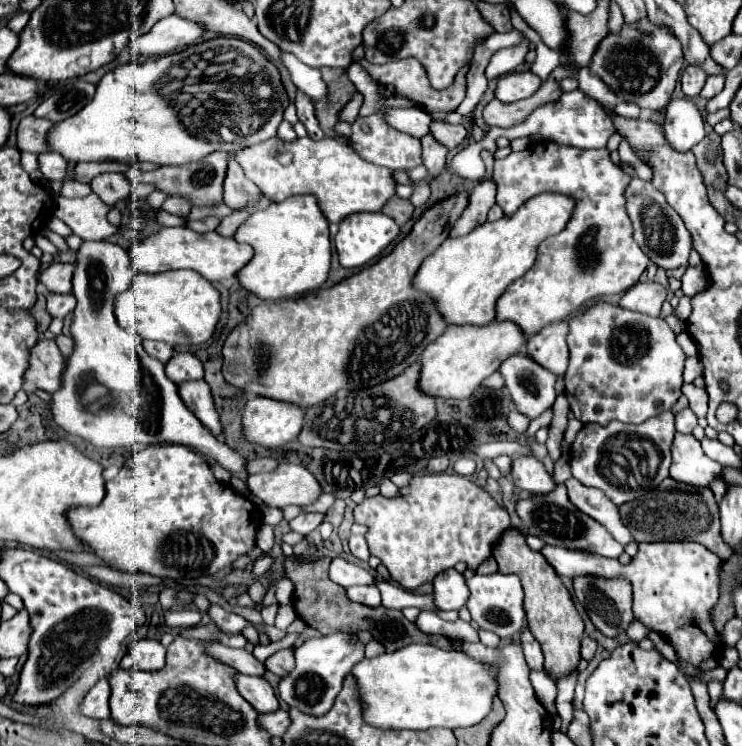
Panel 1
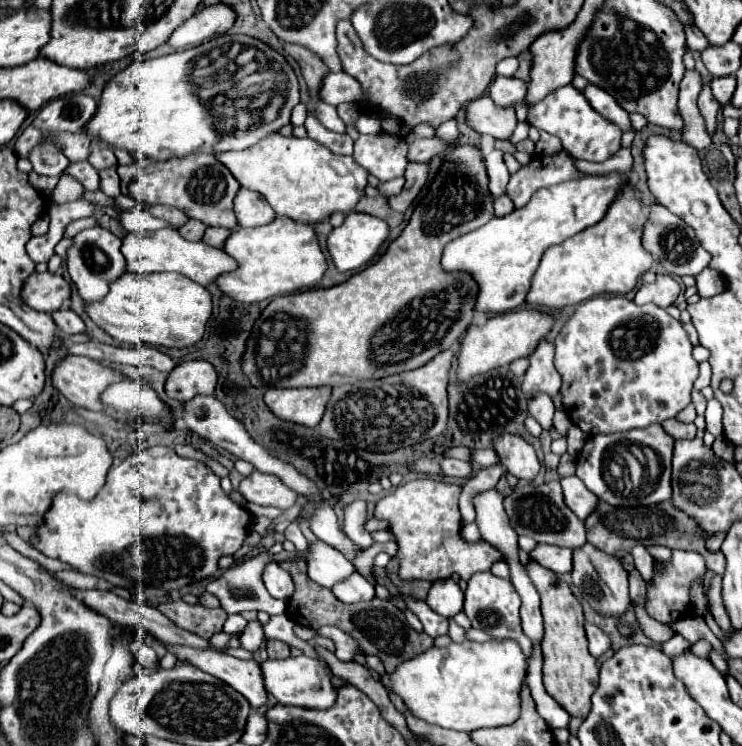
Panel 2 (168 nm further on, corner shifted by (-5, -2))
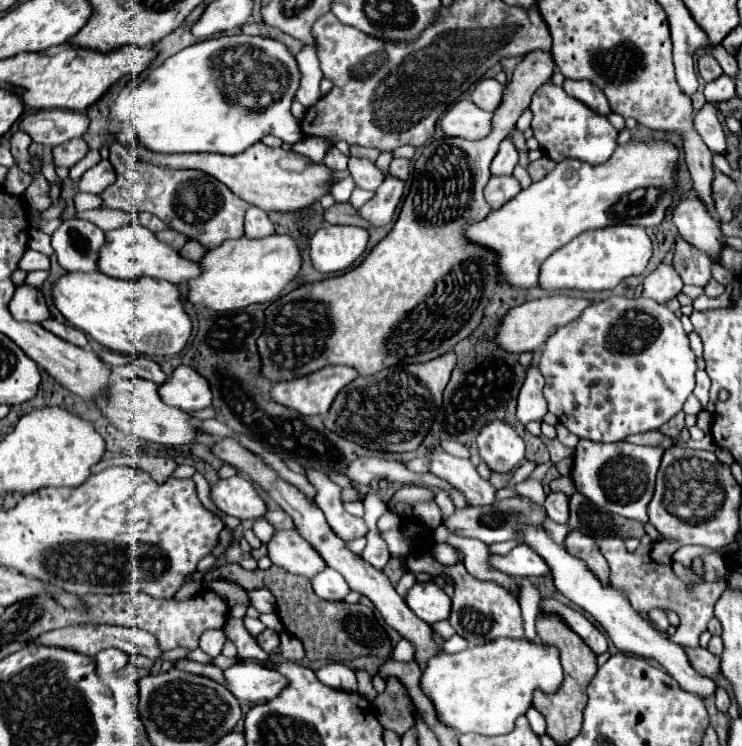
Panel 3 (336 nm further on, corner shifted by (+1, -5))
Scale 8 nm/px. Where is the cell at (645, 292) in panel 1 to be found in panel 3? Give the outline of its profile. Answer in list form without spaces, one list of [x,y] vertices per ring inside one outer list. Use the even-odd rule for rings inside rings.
[[[658,265],[656,271],[652,271],[644,279],[644,291],[642,297],[654,299],[656,303],[666,303],[668,299],[676,297],[682,289],[680,275],[672,269],[672,265]]]

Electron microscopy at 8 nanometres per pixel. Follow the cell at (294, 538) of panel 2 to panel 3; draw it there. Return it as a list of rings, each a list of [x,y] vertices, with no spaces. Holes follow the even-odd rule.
[[[258,519],[258,521],[254,523],[252,531],[256,533],[256,537],[258,537],[262,543],[268,543],[268,539],[270,539],[270,537],[274,537],[276,527],[274,527],[274,525],[270,525],[266,519]]]

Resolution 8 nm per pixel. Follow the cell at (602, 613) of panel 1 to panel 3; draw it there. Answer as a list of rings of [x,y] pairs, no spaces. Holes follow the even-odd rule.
[[[568,533],[566,537],[566,549],[570,555],[582,559],[586,563],[586,567],[602,581],[604,587],[610,585],[610,569],[608,563],[600,551],[600,547],[596,545],[596,541],[588,535],[582,533]]]

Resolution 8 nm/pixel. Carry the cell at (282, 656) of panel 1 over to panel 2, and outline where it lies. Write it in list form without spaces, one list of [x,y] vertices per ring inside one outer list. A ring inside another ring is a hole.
[[[266,640],[268,646],[268,656],[270,658],[288,658],[290,656],[290,646],[280,640]]]

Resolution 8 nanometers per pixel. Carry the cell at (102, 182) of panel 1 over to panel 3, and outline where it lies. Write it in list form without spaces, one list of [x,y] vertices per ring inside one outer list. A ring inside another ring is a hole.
[[[108,159],[100,161],[98,165],[94,165],[92,169],[88,169],[80,183],[78,183],[78,189],[80,191],[86,191],[86,193],[94,193],[94,195],[100,195],[108,185],[112,185],[112,181],[116,179],[116,173],[114,173],[114,167],[110,165]]]

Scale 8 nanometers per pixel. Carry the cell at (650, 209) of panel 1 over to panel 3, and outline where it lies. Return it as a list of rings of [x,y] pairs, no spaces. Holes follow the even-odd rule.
[[[676,235],[672,249],[674,249],[672,267],[678,271],[682,281],[688,285],[704,287],[704,283],[708,283],[710,279],[710,265],[712,265],[710,257],[700,249],[696,249],[694,245],[690,245],[688,241],[684,241],[680,235]]]

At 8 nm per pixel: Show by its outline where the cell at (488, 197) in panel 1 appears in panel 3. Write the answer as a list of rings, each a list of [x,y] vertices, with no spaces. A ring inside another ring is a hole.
[[[504,139],[500,143],[500,149],[496,153],[496,157],[492,159],[492,165],[490,165],[490,173],[496,177],[496,175],[512,175],[512,169],[514,165],[518,163],[518,151],[516,147],[512,145],[510,139]]]

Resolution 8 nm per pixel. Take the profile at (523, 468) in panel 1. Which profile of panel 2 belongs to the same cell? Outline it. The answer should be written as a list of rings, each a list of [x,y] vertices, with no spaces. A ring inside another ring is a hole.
[[[502,434],[502,438],[494,438],[494,452],[498,454],[500,464],[516,478],[532,480],[540,472],[536,452],[522,436]]]

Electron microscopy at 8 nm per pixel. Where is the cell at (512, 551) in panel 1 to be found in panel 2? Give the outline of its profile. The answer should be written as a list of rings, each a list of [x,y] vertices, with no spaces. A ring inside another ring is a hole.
[[[530,562],[526,570],[542,600],[544,688],[570,716],[586,718],[586,714],[590,712],[590,696],[594,694],[596,684],[598,684],[598,666],[596,666],[596,658],[588,652],[582,606],[570,592],[568,584],[558,582],[558,576],[554,572],[542,566],[536,566],[534,562]]]

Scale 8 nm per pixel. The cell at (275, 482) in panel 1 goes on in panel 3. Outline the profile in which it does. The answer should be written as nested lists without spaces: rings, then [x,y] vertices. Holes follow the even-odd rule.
[[[234,475],[230,479],[222,479],[212,487],[212,501],[226,513],[234,515],[242,521],[260,519],[266,513],[266,501],[242,475]]]

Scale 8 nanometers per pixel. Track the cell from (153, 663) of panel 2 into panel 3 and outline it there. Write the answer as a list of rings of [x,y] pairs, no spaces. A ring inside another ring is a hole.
[[[104,649],[104,651],[100,651],[94,657],[94,661],[96,661],[98,675],[106,677],[106,675],[110,675],[114,671],[124,669],[130,663],[130,655],[124,653],[124,651],[120,651],[120,649]]]

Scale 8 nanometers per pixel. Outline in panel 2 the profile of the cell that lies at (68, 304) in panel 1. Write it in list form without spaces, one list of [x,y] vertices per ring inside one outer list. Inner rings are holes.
[[[56,310],[52,314],[56,326],[60,328],[60,332],[64,336],[70,336],[70,334],[84,334],[86,332],[86,326],[84,322],[72,312],[72,310]]]

